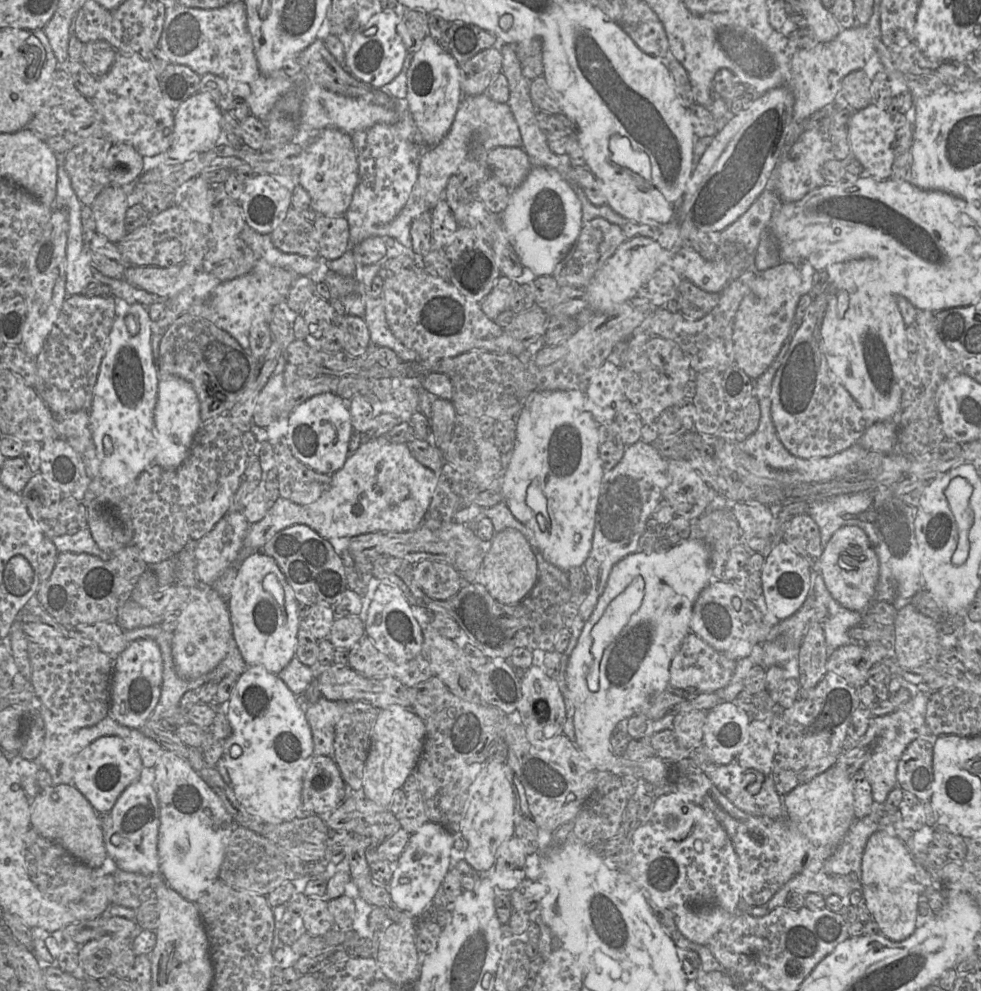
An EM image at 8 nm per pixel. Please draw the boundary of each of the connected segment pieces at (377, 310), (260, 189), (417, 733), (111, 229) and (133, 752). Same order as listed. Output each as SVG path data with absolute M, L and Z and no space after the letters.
M383 292L379 297L365 295L363 319L367 325L372 344L392 349L403 362L417 360L417 354L401 343L391 331L386 319Z
M259 174L246 178L239 204L243 210L246 225L260 234L270 235L274 246L282 252L295 253L311 259L332 260L341 257L351 249L349 225L345 215L327 217L316 214L314 221L307 220L292 206L292 191L289 184L272 175Z
M400 706L379 709L363 771L361 792L365 798L389 807L394 791L403 786L421 756L425 731L425 721L410 710Z
M128 187L104 188L92 202L96 231L117 244L127 234L126 212L129 208Z
M113 735L103 736L90 743L74 759L72 784L97 813L110 812L121 793L140 778L143 767L138 750L129 741Z

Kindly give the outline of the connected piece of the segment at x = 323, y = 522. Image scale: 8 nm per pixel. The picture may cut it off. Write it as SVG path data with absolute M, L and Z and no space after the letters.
M385 436L362 442L331 477L330 488L316 501L300 505L279 497L260 521L250 525L239 559L212 585L226 602L239 563L247 555L261 551L276 533L293 525L307 525L327 540L348 540L372 532L413 531L421 526L438 479L434 471L413 457L407 443L392 443Z

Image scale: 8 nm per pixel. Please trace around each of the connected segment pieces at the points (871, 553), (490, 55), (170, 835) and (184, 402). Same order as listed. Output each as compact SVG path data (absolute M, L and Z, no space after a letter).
M858 526L839 528L823 547L819 573L831 596L843 607L859 613L875 601L879 581L879 559L866 533Z
M492 47L474 55L459 65L462 98L486 93L500 73L502 73L502 55L499 47Z
M167 749L154 766L153 787L159 804L157 852L162 877L183 898L196 902L219 878L235 821L191 764Z
M160 376L154 422L158 444L154 463L165 469L176 470L185 459L202 424L198 397L188 382L176 377Z

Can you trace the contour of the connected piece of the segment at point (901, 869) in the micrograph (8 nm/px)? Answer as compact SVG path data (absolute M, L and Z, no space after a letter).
M879 829L869 837L862 858L861 890L866 905L885 937L900 942L913 934L917 928L922 884L910 853L892 832Z

